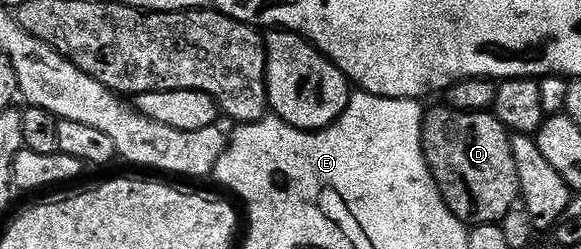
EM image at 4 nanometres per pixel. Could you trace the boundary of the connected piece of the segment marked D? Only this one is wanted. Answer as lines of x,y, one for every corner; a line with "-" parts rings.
441,104
437,110
429,109
425,113
422,140
424,155
428,161
428,171
434,176
440,197
446,200
456,219
465,224
500,223
506,216
506,212
510,212
510,208
518,201
520,185
518,168
514,168
510,131
498,121
495,114
491,112
467,114

